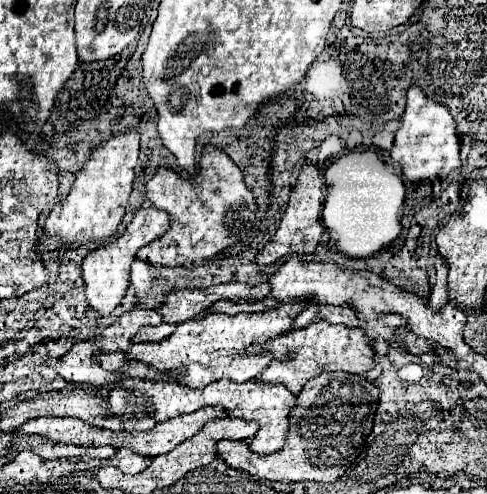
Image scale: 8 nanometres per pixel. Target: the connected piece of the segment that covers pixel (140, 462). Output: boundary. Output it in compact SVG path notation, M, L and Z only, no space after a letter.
M121 448L118 450L118 453L112 456L111 461L113 467L121 468L121 472L125 472L125 474L137 474L137 472L141 472L147 466L149 458L147 456L137 456L131 450Z

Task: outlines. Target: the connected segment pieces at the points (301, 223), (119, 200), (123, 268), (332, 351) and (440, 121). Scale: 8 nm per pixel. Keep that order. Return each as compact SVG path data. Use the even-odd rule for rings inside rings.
M305 166L299 174L299 180L295 184L295 190L289 198L289 206L285 210L285 216L281 220L281 226L277 228L275 236L265 244L265 248L257 254L257 264L263 268L263 266L269 266L277 260L281 260L283 256L289 256L289 254L313 254L319 240L321 240L321 234L325 230L325 224L323 224L323 198L327 194L327 186L325 186L325 178L323 174L315 168L315 166Z
M125 132L101 142L81 168L69 196L59 202L45 222L45 236L53 238L61 248L79 248L93 242L107 242L117 234L125 216L125 206L135 178L135 164L139 154L139 134Z
M145 202L133 222L127 226L125 234L117 240L111 242L99 250L93 250L85 256L83 260L83 280L85 280L85 294L87 294L87 302L89 306L99 314L99 316L109 316L123 300L127 288L129 288L129 272L131 272L131 264L135 260L135 252L153 242L159 240L163 234L167 234L169 230L169 216L167 212L161 212L157 208L153 208L149 202Z
M317 320L307 328L291 330L283 336L277 336L277 340L269 340L261 346L251 344L247 348L247 354L271 354L273 360L269 362L265 372L255 380L267 384L283 384L293 394L297 394L307 380L321 374L323 370L343 370L351 374L361 374L373 368L371 340L363 336L361 328L345 328L343 324L331 324L327 320ZM287 354L293 354L293 358L287 358Z
M415 84L407 90L407 108L401 116L401 128L395 132L395 142L389 154L391 160L399 166L401 174L411 182L445 178L461 166L459 138L449 110L429 100Z

